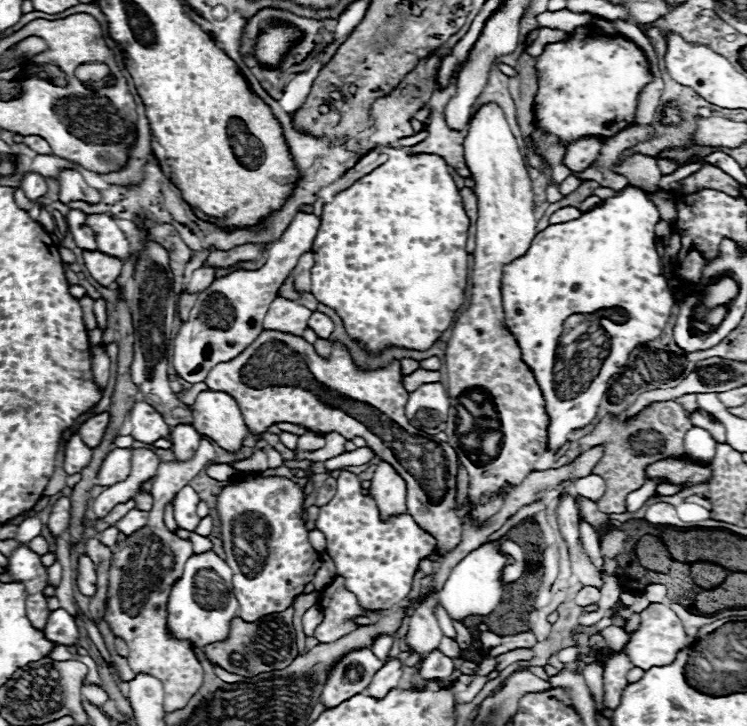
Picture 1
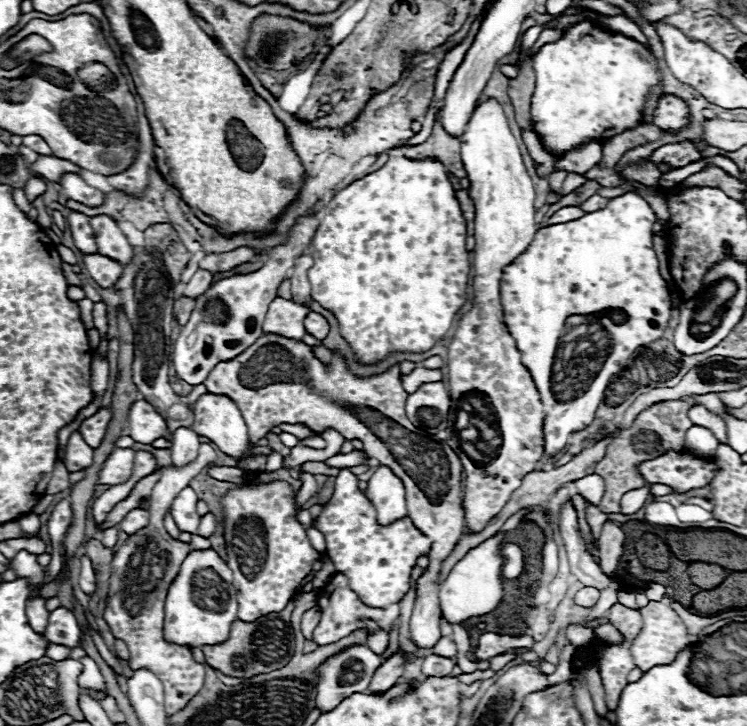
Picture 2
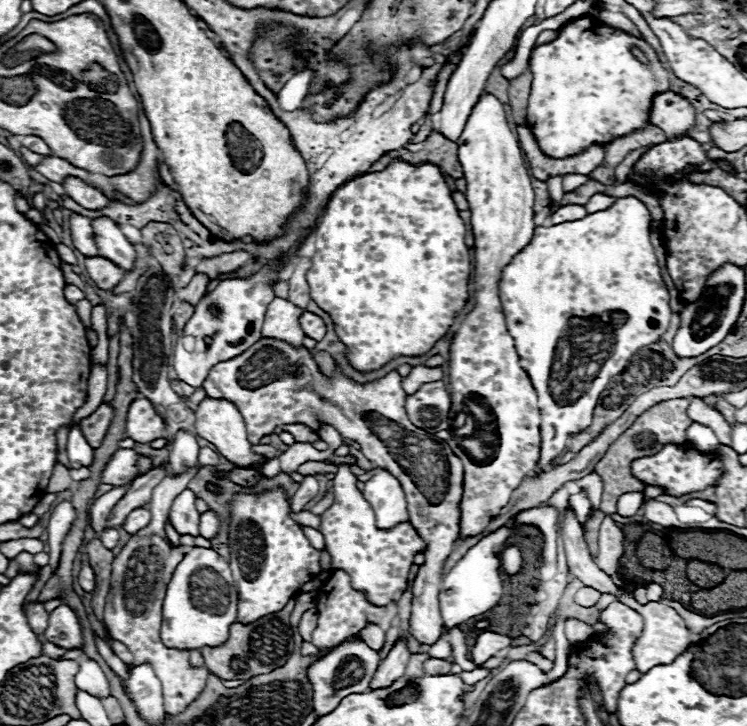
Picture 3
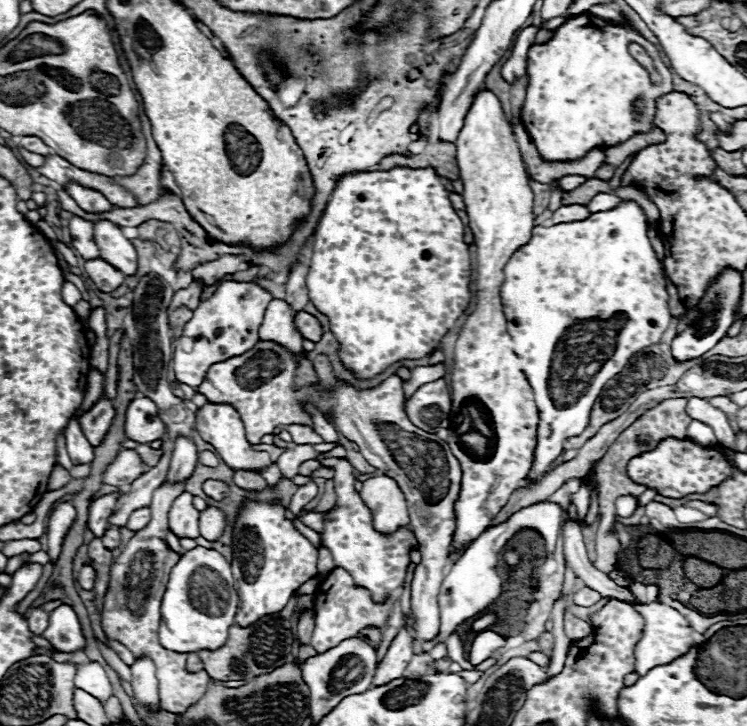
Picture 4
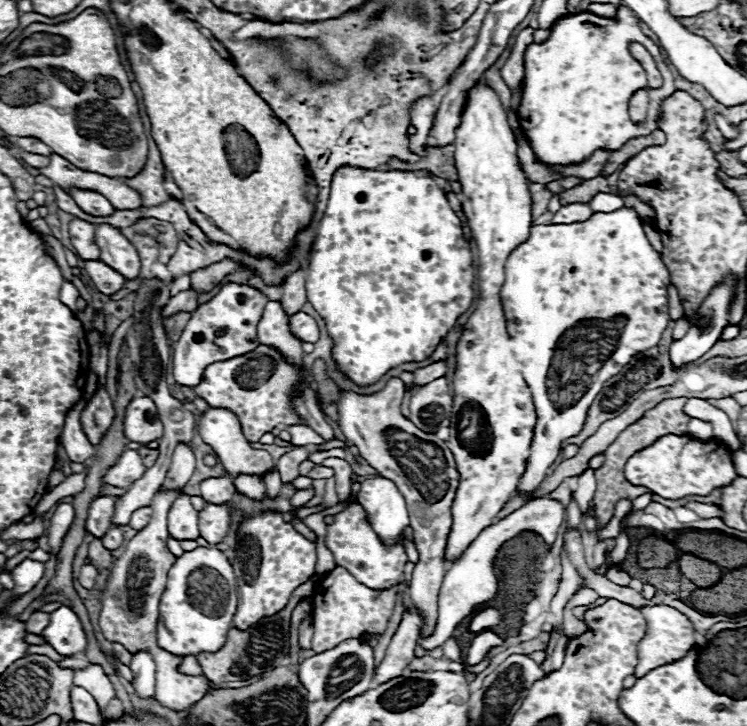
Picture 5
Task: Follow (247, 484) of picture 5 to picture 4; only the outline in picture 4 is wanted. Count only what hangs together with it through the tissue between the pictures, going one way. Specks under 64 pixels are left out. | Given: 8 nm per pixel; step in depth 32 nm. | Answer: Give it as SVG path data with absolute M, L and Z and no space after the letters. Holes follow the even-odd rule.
M239 470L232 477L233 482L240 488L259 495L265 488L266 482L258 472Z

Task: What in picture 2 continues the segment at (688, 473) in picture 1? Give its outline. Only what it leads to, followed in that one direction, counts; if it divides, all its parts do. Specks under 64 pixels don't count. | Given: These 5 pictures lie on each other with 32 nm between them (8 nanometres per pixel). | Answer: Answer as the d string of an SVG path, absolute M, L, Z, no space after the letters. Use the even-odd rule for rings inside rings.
M666 450L662 456L638 464L638 472L642 472L642 478L648 484L666 484L674 494L708 486L716 476L716 468L712 458L674 450Z

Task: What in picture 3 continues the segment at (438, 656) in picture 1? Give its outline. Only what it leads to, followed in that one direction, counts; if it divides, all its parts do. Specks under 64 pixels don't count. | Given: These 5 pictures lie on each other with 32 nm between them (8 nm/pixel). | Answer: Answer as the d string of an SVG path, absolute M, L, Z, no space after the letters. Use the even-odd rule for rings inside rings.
M430 658L430 660L424 664L424 668L426 668L426 674L448 674L448 672L450 672L450 662Z

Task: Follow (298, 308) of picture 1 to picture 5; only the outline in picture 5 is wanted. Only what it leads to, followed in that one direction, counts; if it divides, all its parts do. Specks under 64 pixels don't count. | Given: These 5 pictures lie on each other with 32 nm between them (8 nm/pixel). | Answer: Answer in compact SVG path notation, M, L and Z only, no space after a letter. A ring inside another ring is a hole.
M278 302L266 304L262 320L258 322L258 341L260 344L276 348L284 356L284 360L288 360L294 368L302 366L304 360L302 344L290 334L288 316L284 314Z

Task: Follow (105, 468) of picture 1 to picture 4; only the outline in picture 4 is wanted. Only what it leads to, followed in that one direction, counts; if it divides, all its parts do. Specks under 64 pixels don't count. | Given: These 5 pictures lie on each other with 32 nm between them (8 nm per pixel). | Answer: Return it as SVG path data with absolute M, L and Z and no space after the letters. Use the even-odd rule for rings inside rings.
M122 450L116 460L106 468L104 472L104 484L112 484L118 488L130 486L138 476L146 472L146 466L142 464L136 450Z

